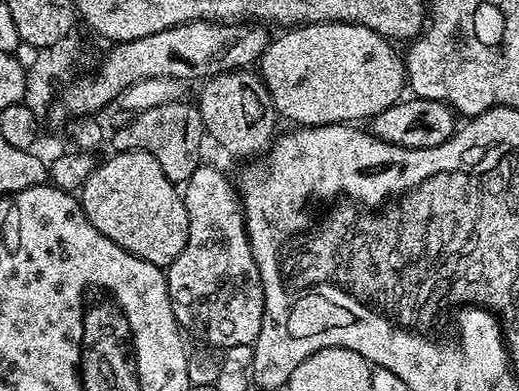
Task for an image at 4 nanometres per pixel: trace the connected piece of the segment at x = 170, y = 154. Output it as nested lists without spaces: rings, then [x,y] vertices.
[[[168,100],[165,104],[156,104],[153,108],[148,108],[145,112],[133,115],[128,123],[124,124],[111,133],[113,153],[118,152],[145,152],[154,154],[158,158],[158,166],[162,166],[162,174],[170,178],[170,182],[177,186],[183,186],[194,174],[194,170],[200,167],[202,157],[200,157],[200,147],[206,141],[206,129],[200,117],[199,107],[195,103],[183,104],[180,100]]]

